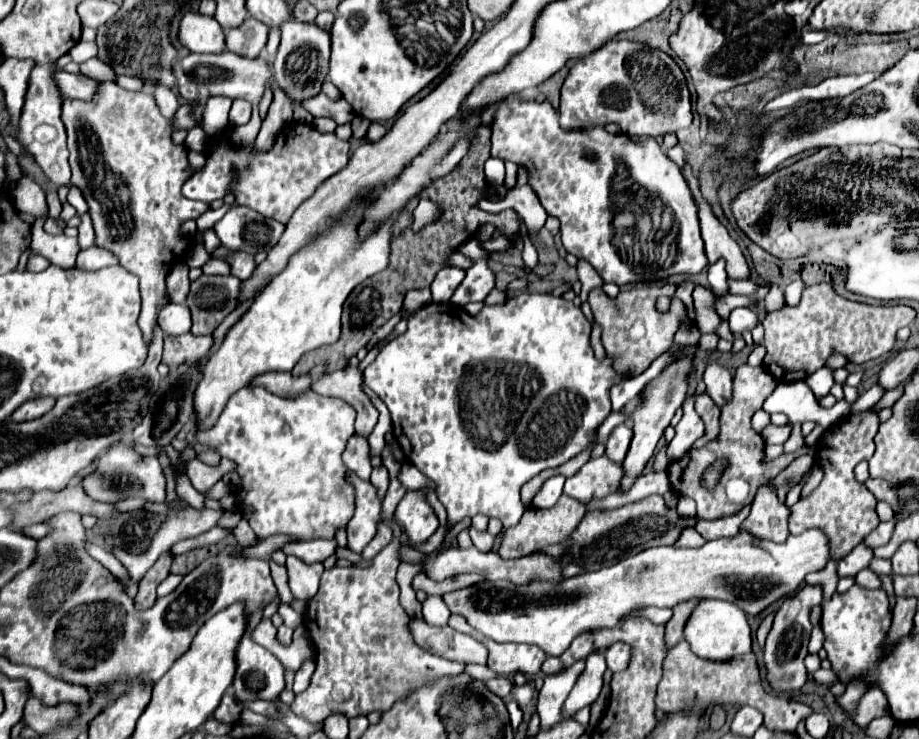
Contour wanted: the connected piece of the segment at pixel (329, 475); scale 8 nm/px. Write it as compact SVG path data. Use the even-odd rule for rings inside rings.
M265 387L239 389L223 409L213 429L203 431L197 439L205 445L213 445L221 457L229 457L237 463L237 473L243 479L241 491L237 491L239 505L251 505L253 515L249 525L257 537L265 539L277 533L295 535L301 541L307 539L333 539L339 527L345 527L353 517L355 489L345 481L345 465L341 453L347 439L353 435L355 409L341 399L327 399L313 391L299 395L297 399L281 399L269 393Z

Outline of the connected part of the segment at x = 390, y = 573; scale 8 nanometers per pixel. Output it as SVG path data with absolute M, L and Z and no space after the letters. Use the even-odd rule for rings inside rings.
M385 447L383 455L383 465L389 469L391 475L391 485L389 491L383 499L383 521L391 527L393 531L393 541L373 559L373 565L367 569L359 569L359 567L333 567L329 571L323 573L321 577L321 585L317 595L309 601L307 605L307 617L305 617L305 625L309 629L309 635L315 643L315 673L311 677L309 687L295 695L295 701L291 703L291 711L311 723L323 723L329 715L335 713L343 713L345 717L355 717L355 715L369 715L371 711L387 711L391 709L391 705L399 699L407 699L407 695L411 695L413 691L417 691L423 685L431 685L437 683L441 677L455 677L465 673L465 663L459 661L449 661L437 655L431 655L427 651L423 651L421 647L415 645L409 629L407 629L407 621L409 615L403 611L403 607L399 605L399 585L395 581L395 573L397 567L401 563L399 559L399 547L401 547L401 529L393 523L393 513L397 503L403 499L403 495L407 493L407 489L397 481L397 473L399 473L399 463L393 459L391 449Z

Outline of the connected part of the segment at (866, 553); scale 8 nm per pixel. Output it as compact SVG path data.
M859 543L845 559L839 561L837 573L839 573L839 577L845 577L845 575L857 575L861 569L869 567L871 559L873 559L873 549L867 547L865 543Z

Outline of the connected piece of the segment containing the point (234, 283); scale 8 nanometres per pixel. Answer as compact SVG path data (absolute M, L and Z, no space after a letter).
M201 275L191 283L187 307L193 315L193 335L211 335L215 327L237 307L239 279L233 275Z

